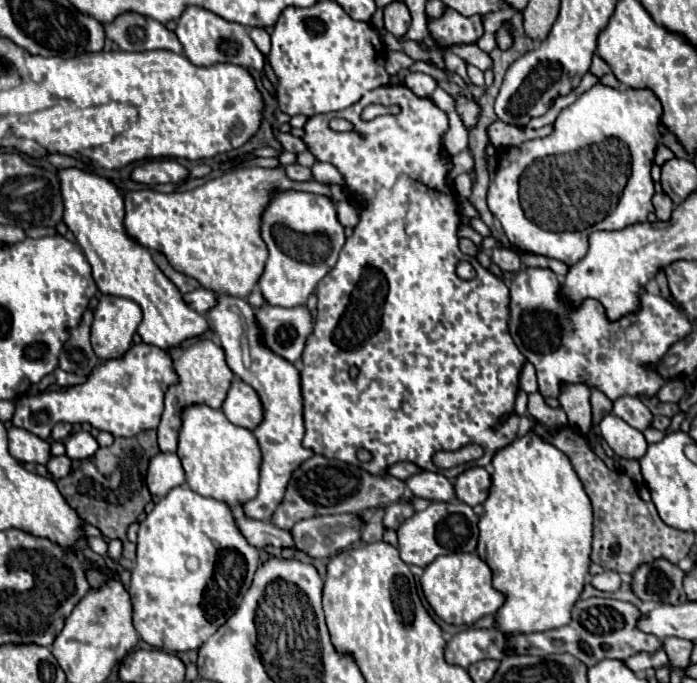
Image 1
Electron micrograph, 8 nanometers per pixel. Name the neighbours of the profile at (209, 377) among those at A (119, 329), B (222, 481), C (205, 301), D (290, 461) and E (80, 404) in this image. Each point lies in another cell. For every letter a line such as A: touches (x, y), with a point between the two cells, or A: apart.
A: apart
B: touches (181, 418)
C: apart
D: touches (225, 359)
E: touches (167, 390)

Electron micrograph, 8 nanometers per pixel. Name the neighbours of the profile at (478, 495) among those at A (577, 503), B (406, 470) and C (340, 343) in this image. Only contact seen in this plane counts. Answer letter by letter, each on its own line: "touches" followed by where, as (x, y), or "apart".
A: touches (489, 487)
B: apart
C: touches (472, 467)

